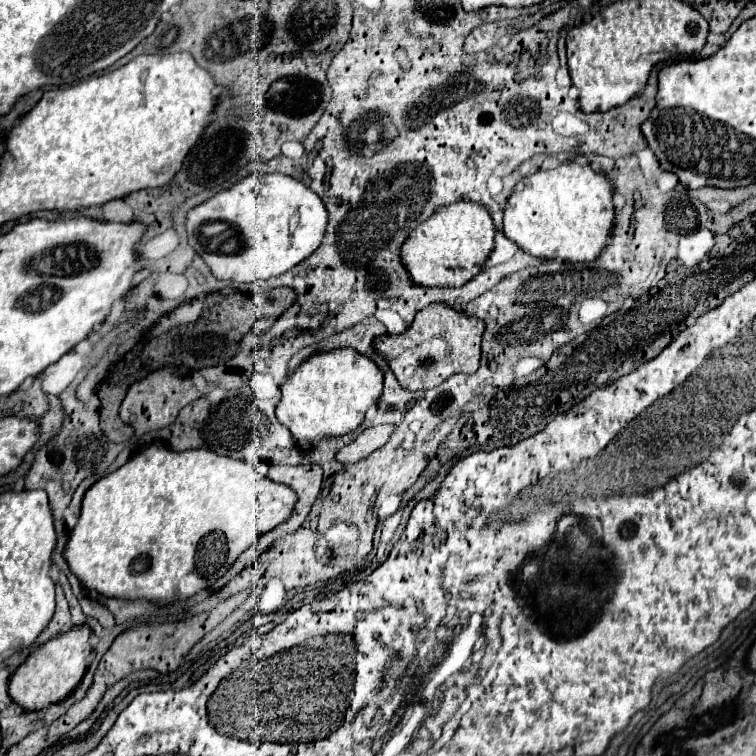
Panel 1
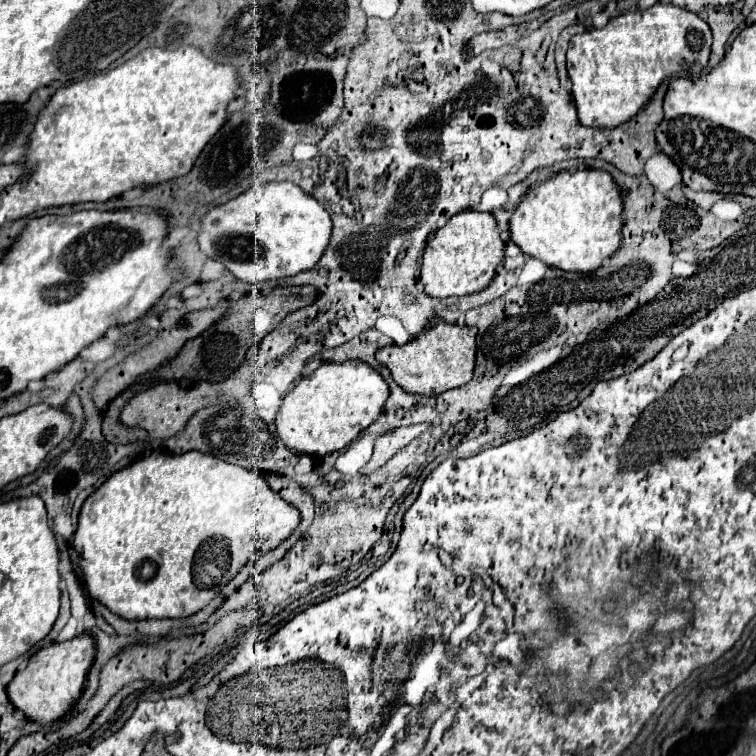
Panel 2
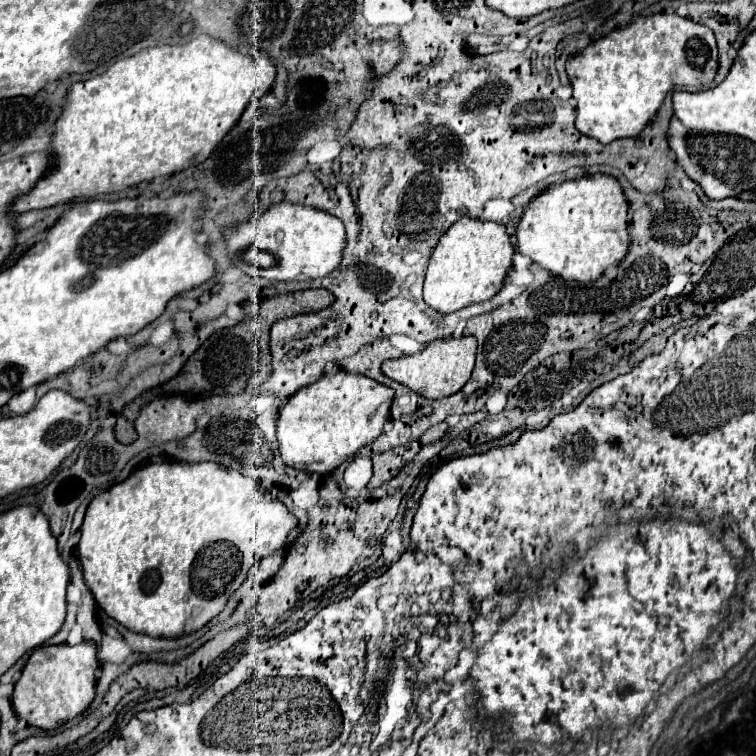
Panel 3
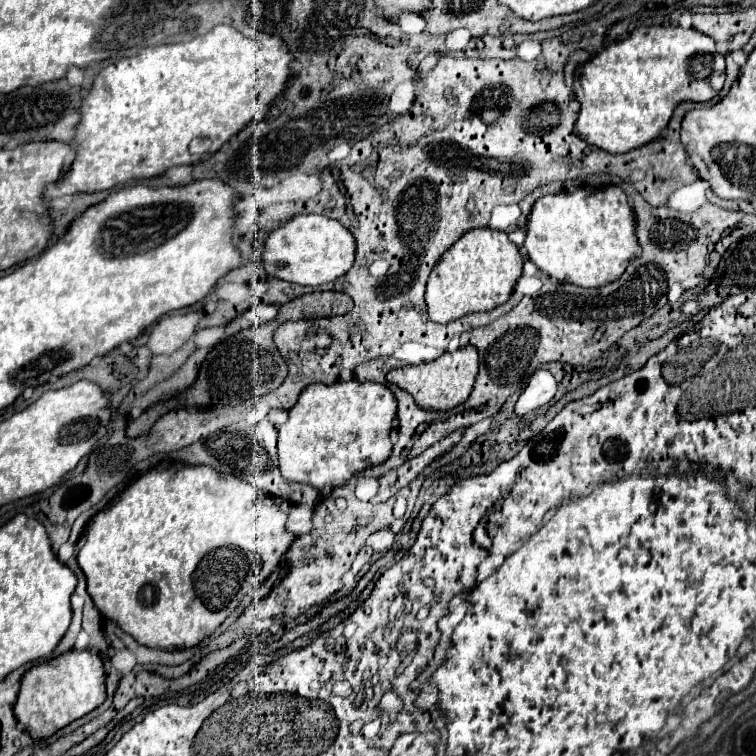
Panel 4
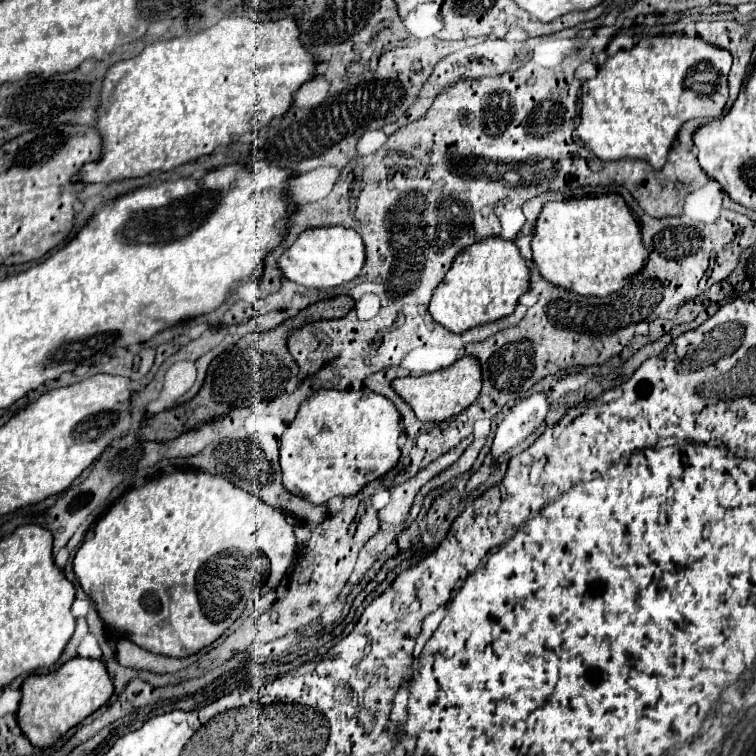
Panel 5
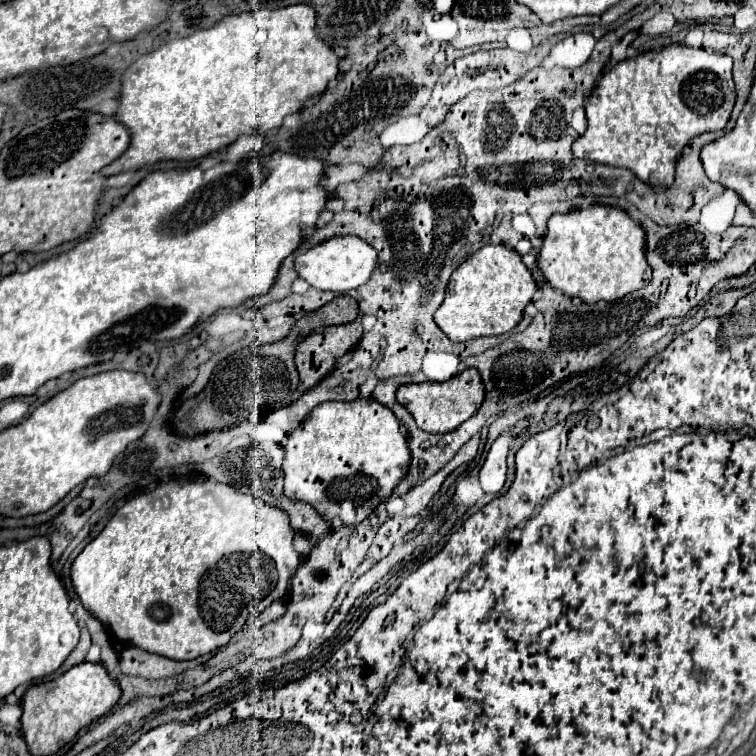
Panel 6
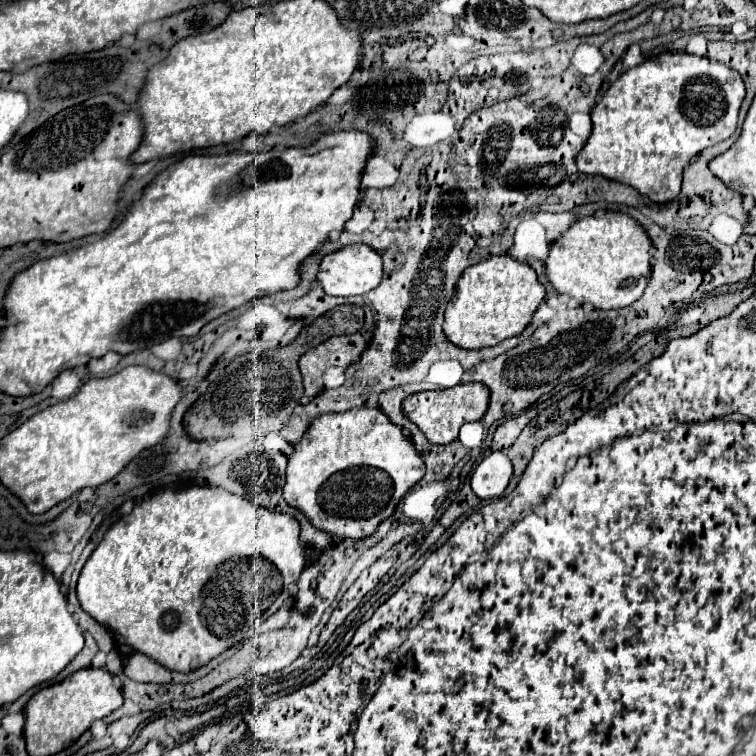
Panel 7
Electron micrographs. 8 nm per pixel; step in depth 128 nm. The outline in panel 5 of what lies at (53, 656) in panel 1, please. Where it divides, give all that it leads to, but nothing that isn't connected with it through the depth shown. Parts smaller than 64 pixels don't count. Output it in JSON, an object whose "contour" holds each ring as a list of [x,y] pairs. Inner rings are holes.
{"contour":[[[76,656],[64,662],[58,670],[48,674],[30,674],[22,682],[22,700],[16,712],[18,726],[28,736],[32,746],[48,748],[72,726],[80,724],[86,716],[104,706],[114,692],[112,680],[102,660]]]}

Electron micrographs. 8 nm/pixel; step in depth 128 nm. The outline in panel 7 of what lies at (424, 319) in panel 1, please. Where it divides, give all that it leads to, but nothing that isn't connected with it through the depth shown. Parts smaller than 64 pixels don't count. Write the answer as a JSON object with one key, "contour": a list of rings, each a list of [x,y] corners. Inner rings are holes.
{"contour":[[[472,382],[472,384],[456,384],[444,390],[410,394],[402,402],[402,410],[424,432],[428,440],[432,440],[434,444],[448,444],[452,440],[458,440],[458,430],[462,428],[462,424],[480,420],[484,416],[488,402],[490,402],[488,388],[484,384]]]}

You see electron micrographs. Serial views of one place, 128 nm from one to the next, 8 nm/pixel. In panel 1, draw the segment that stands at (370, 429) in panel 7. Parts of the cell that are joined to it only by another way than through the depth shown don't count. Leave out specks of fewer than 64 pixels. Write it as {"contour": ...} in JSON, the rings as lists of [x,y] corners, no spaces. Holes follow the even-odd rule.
{"contour":[[[336,348],[304,360],[280,386],[282,398],[276,406],[276,418],[292,432],[296,442],[312,446],[316,438],[344,436],[364,422],[368,408],[376,406],[382,394],[380,368],[354,348]]]}

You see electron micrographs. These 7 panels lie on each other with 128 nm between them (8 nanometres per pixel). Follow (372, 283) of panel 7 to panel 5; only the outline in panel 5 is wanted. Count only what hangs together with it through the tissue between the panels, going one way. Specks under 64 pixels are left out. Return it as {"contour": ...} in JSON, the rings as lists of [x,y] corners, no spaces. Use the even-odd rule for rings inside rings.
{"contour":[[[344,226],[308,228],[298,234],[296,242],[278,258],[278,268],[284,278],[306,288],[334,288],[352,282],[364,266],[362,238]]]}

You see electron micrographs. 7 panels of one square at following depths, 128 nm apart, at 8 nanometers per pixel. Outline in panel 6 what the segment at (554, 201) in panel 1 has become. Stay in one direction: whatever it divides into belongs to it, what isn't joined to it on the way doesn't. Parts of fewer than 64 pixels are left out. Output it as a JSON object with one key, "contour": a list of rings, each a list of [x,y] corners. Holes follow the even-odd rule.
{"contour":[[[592,204],[584,210],[554,214],[542,238],[538,268],[546,282],[566,296],[578,296],[584,302],[618,300],[648,284],[652,270],[644,252],[644,230],[620,208]]]}

